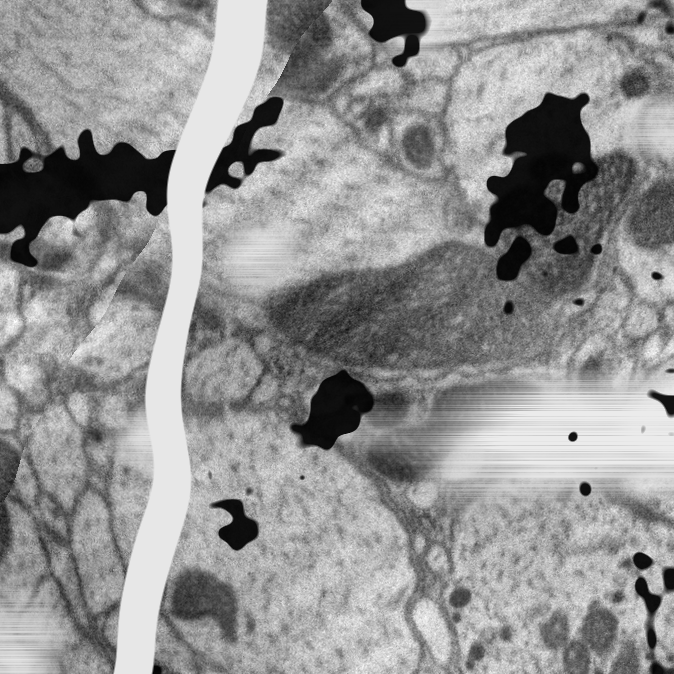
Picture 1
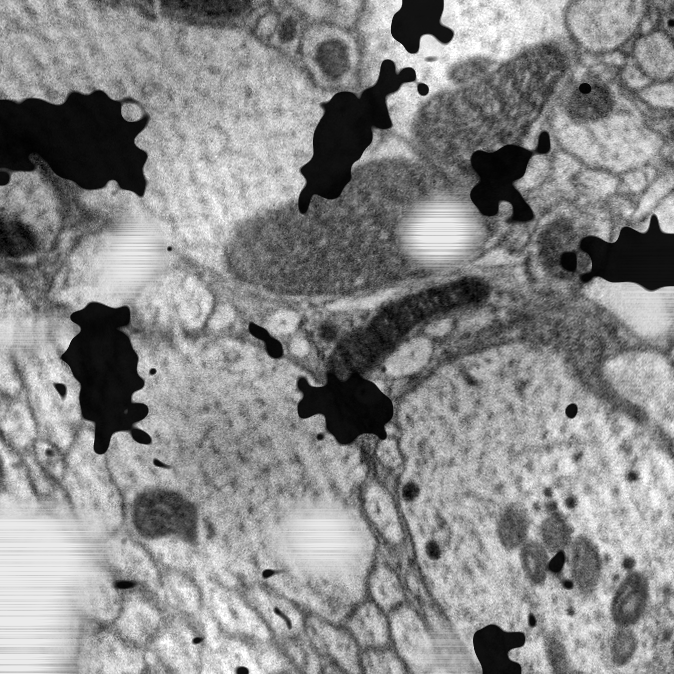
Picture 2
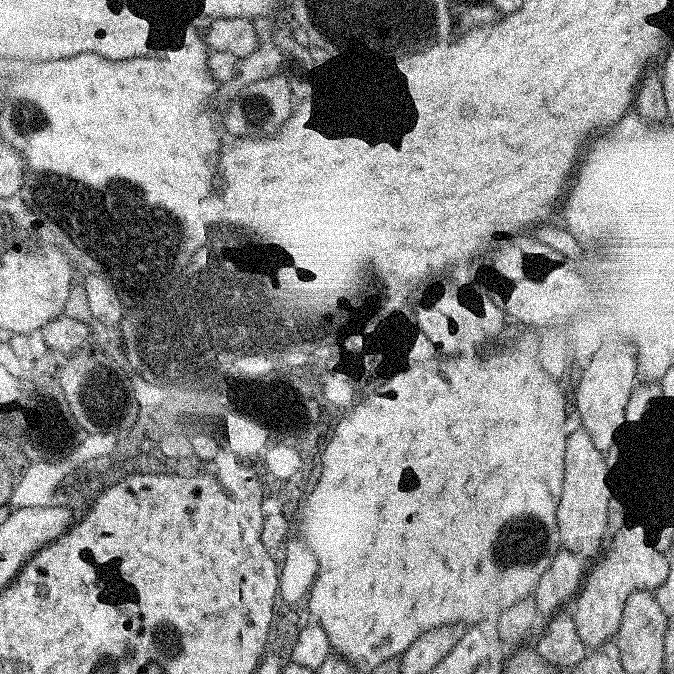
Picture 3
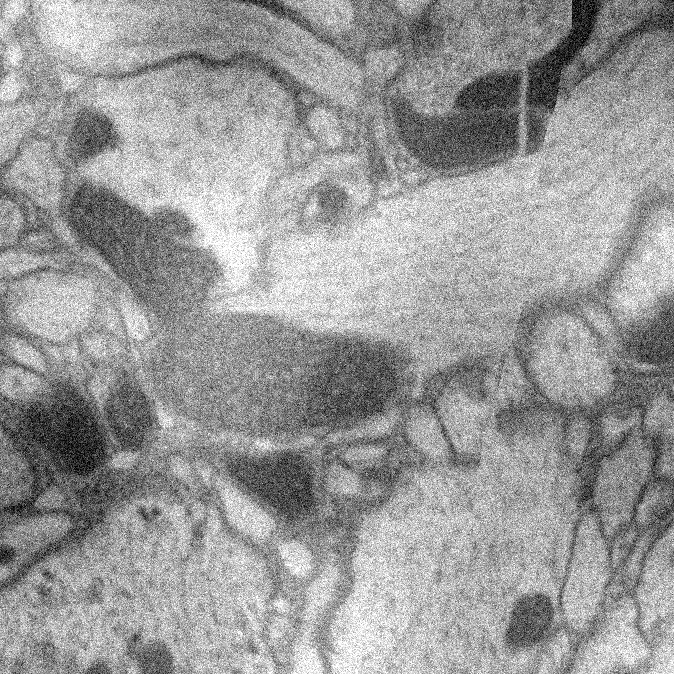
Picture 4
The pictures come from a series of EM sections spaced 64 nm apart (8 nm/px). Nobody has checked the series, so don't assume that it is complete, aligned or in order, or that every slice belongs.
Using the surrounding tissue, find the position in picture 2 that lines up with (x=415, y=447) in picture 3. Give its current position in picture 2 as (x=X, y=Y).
(x=250, y=401)

